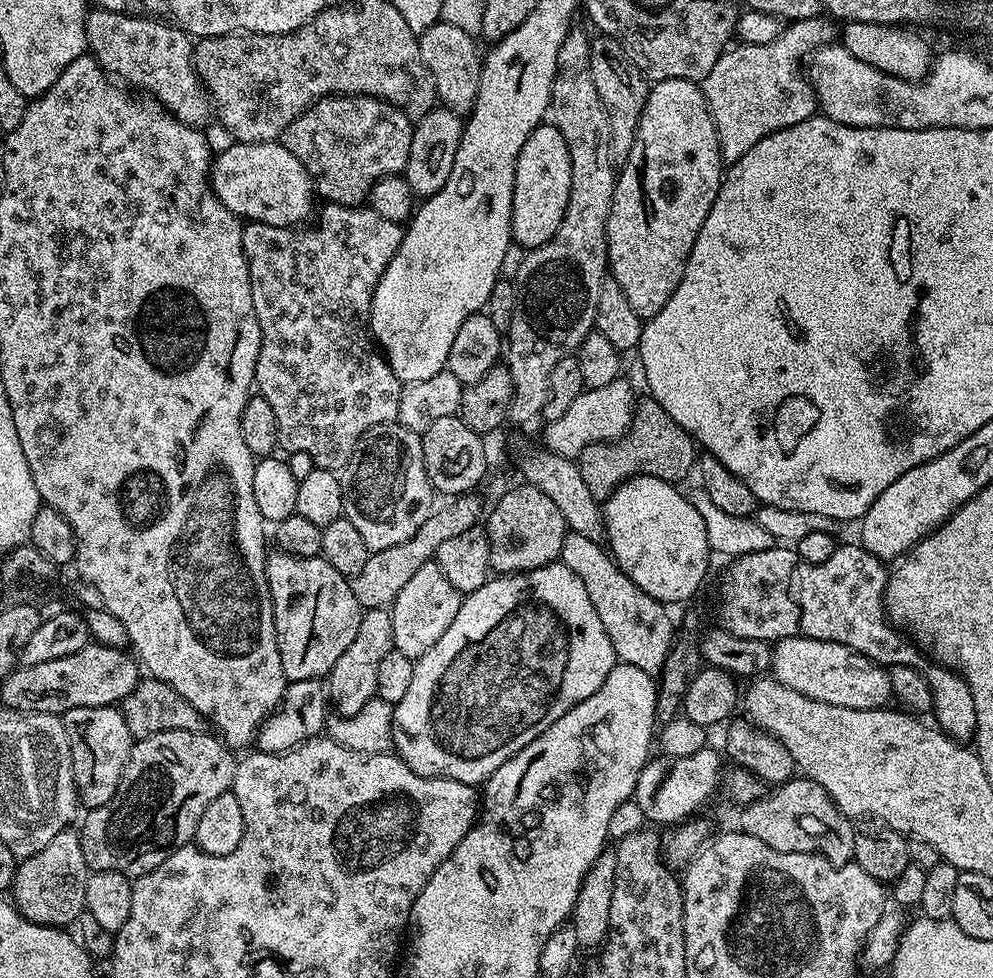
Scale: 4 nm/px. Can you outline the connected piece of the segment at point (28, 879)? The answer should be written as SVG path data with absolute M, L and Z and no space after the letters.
M69 826L61 830L58 838L46 846L46 850L38 850L38 854L23 857L17 863L10 889L11 903L16 905L17 912L35 924L46 924L49 928L71 926L79 921L84 911L89 875L79 831Z

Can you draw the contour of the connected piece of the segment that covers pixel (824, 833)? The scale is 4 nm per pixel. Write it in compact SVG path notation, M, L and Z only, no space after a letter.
M793 778L785 784L773 787L769 794L759 800L743 805L736 816L739 831L766 842L779 852L816 852L825 856L832 864L853 863L854 834L853 821L838 810L838 806L818 786L818 782L807 778Z

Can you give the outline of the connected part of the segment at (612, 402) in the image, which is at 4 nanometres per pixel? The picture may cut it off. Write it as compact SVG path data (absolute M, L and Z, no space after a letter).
M618 378L606 386L585 388L580 392L562 418L554 418L543 425L543 447L559 456L576 458L588 444L604 444L608 440L620 439L631 426L632 414L638 403L638 395L631 382L624 379Z

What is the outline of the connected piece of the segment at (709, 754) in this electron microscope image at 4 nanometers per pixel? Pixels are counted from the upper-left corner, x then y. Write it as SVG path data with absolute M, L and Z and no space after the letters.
M709 746L698 750L698 754L690 754L690 758L649 759L640 772L634 793L635 802L642 808L642 814L649 825L679 826L699 813L696 811L707 802L712 787L715 784L717 787L721 775L720 756L714 748Z

